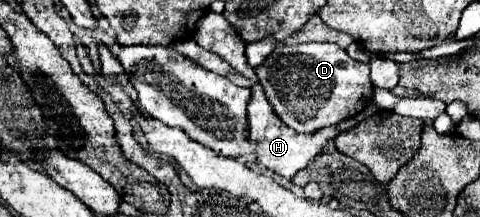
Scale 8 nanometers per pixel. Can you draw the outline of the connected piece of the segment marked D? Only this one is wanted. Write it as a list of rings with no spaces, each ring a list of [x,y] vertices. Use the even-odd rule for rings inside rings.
[[[333,42],[279,44],[271,56],[255,68],[255,74],[277,116],[297,132],[315,132],[353,118],[367,108],[373,98],[369,66],[349,58],[347,52]]]

